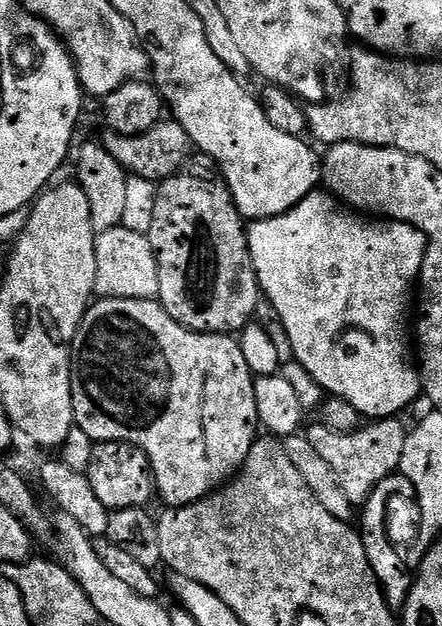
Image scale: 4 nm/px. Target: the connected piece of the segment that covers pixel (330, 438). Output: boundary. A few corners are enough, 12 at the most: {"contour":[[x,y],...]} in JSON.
{"contour":[[391,417],[336,435],[304,434],[344,497],[362,505],[404,457],[408,427]]}

